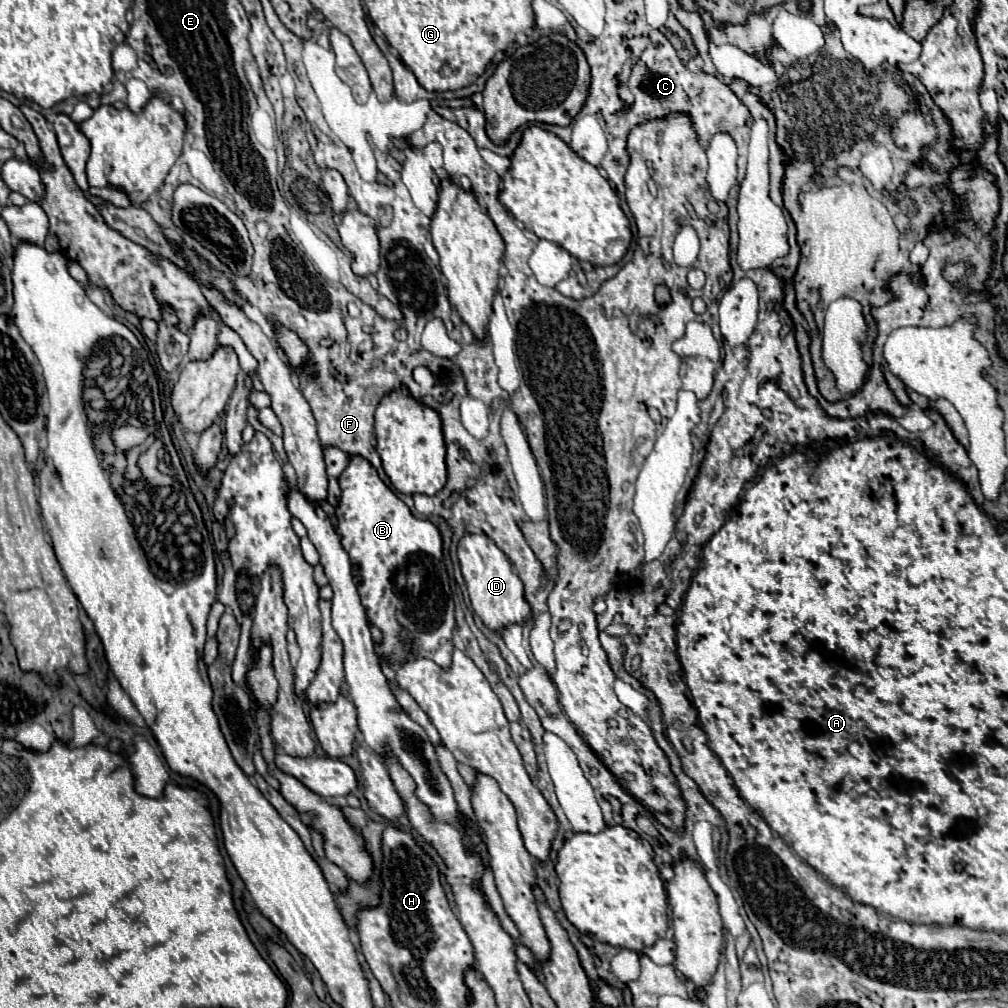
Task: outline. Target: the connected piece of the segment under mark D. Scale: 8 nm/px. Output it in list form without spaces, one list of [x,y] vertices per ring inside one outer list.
[[[464,534],[456,546],[456,554],[470,594],[470,604],[488,628],[498,632],[502,624],[520,624],[530,618],[530,606],[524,600],[522,582],[514,574],[506,554],[494,544],[492,538],[486,534]]]

